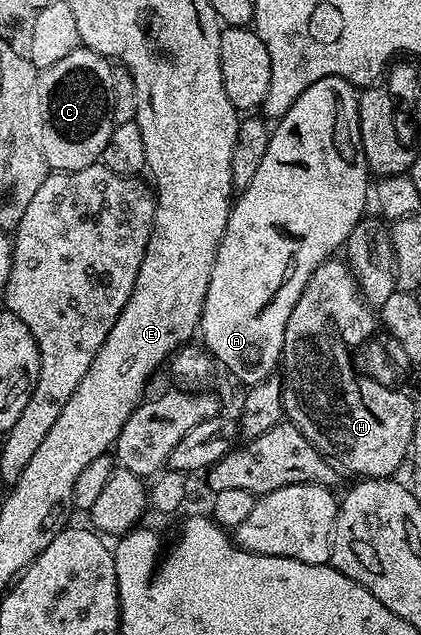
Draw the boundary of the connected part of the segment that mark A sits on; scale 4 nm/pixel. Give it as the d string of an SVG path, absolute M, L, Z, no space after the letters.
M321 78L316 80L316 84L304 88L304 92L296 96L296 100L290 105L286 115L277 119L276 125L271 129L268 152L264 152L264 160L260 160L260 168L256 168L256 176L252 176L252 184L248 184L245 190L233 199L226 231L216 252L216 264L212 268L208 296L204 300L200 338L203 338L201 341L215 363L219 367L227 366L240 381L246 382L247 387L266 380L279 369L284 344L284 328L288 324L288 316L292 316L292 308L296 308L296 300L300 300L300 292L304 292L312 272L316 272L316 268L320 268L322 262L333 259L337 255L334 254L337 250L339 253L345 247L352 228L367 213L366 198L368 202L368 195L372 190L372 175L367 167L364 148L360 140L358 100L359 95L355 87L345 82L343 78Z

